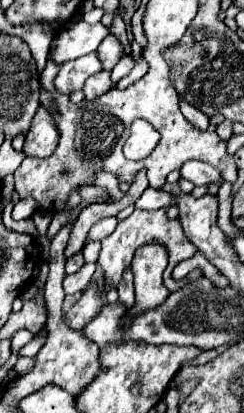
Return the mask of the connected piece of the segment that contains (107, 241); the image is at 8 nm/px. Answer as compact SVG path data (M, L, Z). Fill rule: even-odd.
M135 209L127 219L119 221L117 229L115 229L109 237L105 237L105 239L101 241L103 249L101 249L101 253L99 253L99 261L97 261L97 263L103 267L107 281L109 281L109 283L119 283L119 279L121 279L121 275L123 275L123 267L129 267L129 265L131 265L131 259L133 259L135 251L137 251L141 245L151 243L151 241L159 241L159 243L163 243L163 245L169 249L169 265L167 265L165 275L163 275L165 287L167 287L169 291L181 289L183 285L187 285L187 283L191 283L191 281L197 281L197 279L203 275L201 271L193 271L193 273L187 275L185 279L175 281L175 279L171 277L173 267L175 267L179 261L193 257L193 255L197 253L195 245L191 245L191 241L185 237L185 233L183 233L183 229L181 229L181 225L179 225L179 219L173 219L173 221L167 219L165 209L155 209L155 211ZM195 273L197 273L197 275L195 275Z

